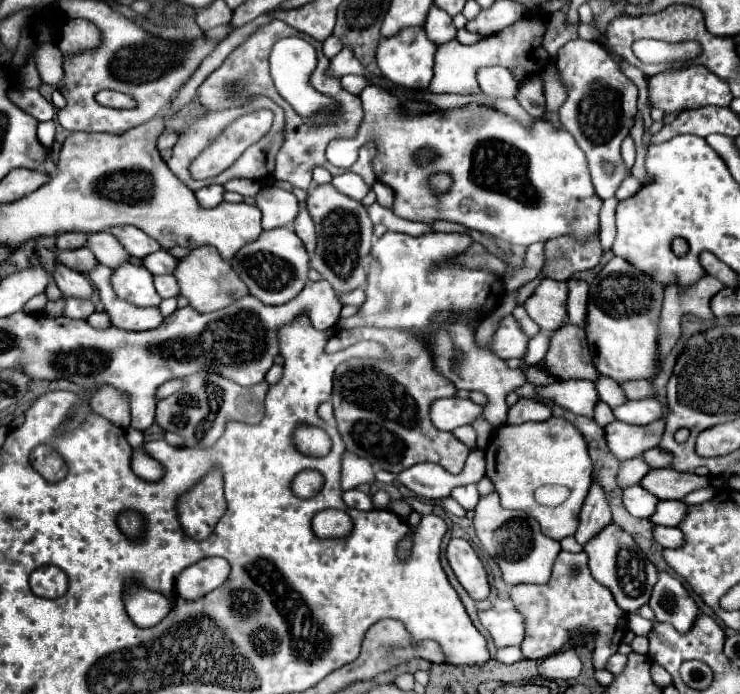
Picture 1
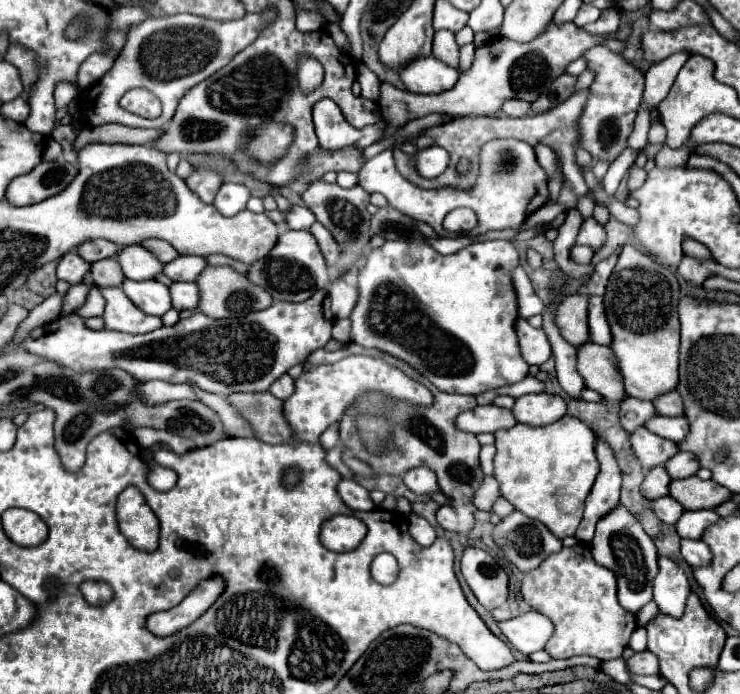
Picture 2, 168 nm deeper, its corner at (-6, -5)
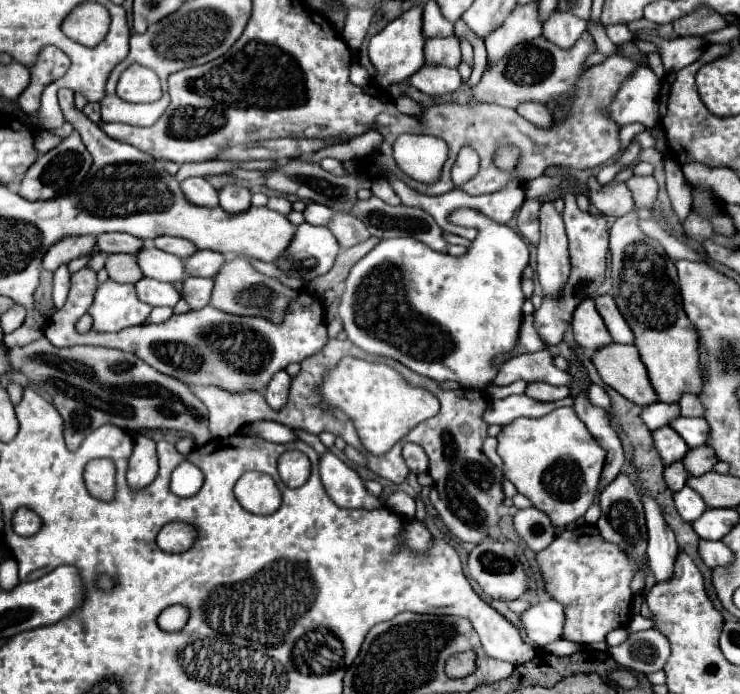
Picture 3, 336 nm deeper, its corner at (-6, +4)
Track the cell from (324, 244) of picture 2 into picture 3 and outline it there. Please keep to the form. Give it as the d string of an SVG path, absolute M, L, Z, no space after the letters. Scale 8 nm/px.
M335 213L335 219L331 219L331 223L327 227L343 249L363 243L371 237L367 227L363 227L363 221L355 219L351 213Z

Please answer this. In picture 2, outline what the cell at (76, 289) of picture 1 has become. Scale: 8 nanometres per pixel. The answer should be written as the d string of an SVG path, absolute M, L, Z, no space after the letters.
M69 252L63 258L59 258L57 264L57 278L59 280L69 280L71 284L79 284L83 280L83 276L89 272L91 264L85 262L79 254Z

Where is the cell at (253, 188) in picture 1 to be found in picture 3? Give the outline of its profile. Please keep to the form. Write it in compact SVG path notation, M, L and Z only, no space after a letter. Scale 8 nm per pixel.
M273 195L273 197L269 197L267 207L269 207L269 209L273 209L273 211L277 211L277 213L287 215L287 213L291 211L291 201L289 201L289 199L285 199L285 197L277 197L277 195Z

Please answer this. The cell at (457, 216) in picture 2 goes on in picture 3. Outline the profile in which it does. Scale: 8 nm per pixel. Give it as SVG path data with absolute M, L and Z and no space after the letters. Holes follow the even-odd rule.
M463 207L449 215L453 225L478 230L471 247L461 257L431 251L425 243L415 239L383 239L371 253L353 265L341 293L339 317L347 337L357 347L373 355L397 359L415 373L431 377L439 383L455 381L465 389L485 389L495 379L495 371L499 369L495 357L511 353L519 343L519 327L523 321L521 307L525 303L521 273L529 263L529 249L519 233L507 225L493 223L483 213L475 215L475 211L477 209L471 211ZM417 269L433 269L433 277L427 279L425 275L417 275Z

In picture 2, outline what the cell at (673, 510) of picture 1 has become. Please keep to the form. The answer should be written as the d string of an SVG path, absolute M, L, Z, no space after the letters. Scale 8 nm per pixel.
M699 510L699 512L683 512L679 524L675 524L677 532L681 538L689 538L689 540L701 540L703 532L713 526L715 522L719 522L719 514L715 514L713 510Z

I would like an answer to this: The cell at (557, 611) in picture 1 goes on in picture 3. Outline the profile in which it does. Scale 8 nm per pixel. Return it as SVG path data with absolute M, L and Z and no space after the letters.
M579 525L573 531L567 529L561 531L547 549L537 553L537 563L545 581L545 591L565 607L567 621L563 627L563 639L567 641L575 639L573 643L581 643L581 645L601 643L605 641L609 631L625 627L629 623L629 617L633 615L631 611L633 593L629 589L629 583L635 575L635 563L617 545L603 541L595 525Z

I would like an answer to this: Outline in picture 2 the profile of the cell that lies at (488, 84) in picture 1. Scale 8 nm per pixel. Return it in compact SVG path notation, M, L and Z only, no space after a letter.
M507 100L503 104L503 112L511 118L523 118L531 114L531 104L525 100Z

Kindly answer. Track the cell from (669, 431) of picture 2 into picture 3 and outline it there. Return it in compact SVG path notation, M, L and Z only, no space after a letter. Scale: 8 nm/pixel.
M675 417L669 425L685 439L689 447L699 447L707 441L709 425L703 417Z

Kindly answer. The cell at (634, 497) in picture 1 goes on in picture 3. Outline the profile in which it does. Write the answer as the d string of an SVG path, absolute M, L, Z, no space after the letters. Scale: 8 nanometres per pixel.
M687 485L681 491L673 493L673 501L675 501L675 509L679 511L679 515L685 521L695 521L707 509L703 499L693 489L689 489Z

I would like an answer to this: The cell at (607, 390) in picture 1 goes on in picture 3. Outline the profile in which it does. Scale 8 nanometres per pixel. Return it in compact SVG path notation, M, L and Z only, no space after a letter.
M661 401L651 403L649 407L643 407L643 411L641 411L641 419L651 431L667 425L667 421L673 419L673 415L679 415L679 407L675 403L669 405L669 403L661 403Z

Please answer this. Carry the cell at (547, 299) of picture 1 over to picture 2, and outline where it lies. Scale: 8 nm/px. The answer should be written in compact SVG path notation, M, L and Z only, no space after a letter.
M569 294L563 298L555 312L555 322L561 330L561 336L569 344L577 348L581 344L587 344L587 340L591 340L587 326L587 296Z

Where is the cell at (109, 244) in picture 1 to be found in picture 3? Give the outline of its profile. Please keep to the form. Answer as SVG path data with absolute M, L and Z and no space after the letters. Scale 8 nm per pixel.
M145 245L143 251L139 251L139 255L135 255L135 257L137 257L137 263L145 277L151 277L157 281L167 281L167 283L177 283L187 277L183 271L183 261L179 257L159 251L153 245Z

